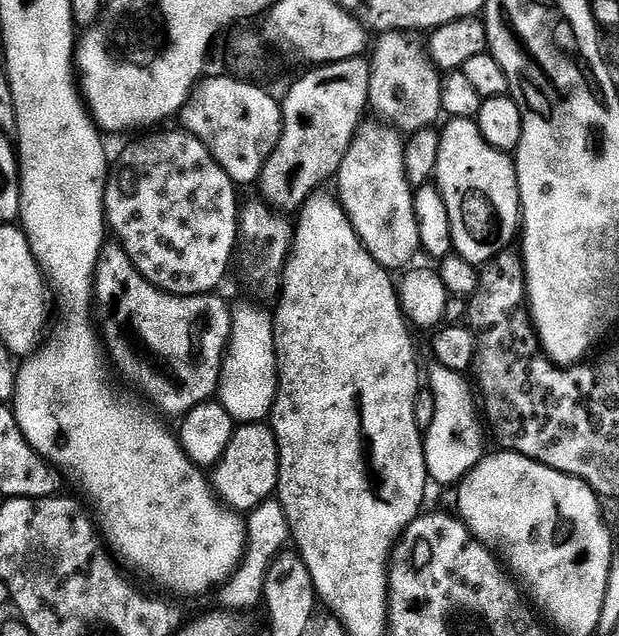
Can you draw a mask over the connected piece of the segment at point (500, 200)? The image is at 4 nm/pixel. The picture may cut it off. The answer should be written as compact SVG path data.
M451 118L439 132L439 149L434 183L444 198L451 223L451 243L454 251L465 262L482 266L500 256L512 247L511 239L521 230L521 209L519 206L519 183L515 173L515 161L506 152L498 152L481 134L478 123L471 118Z

